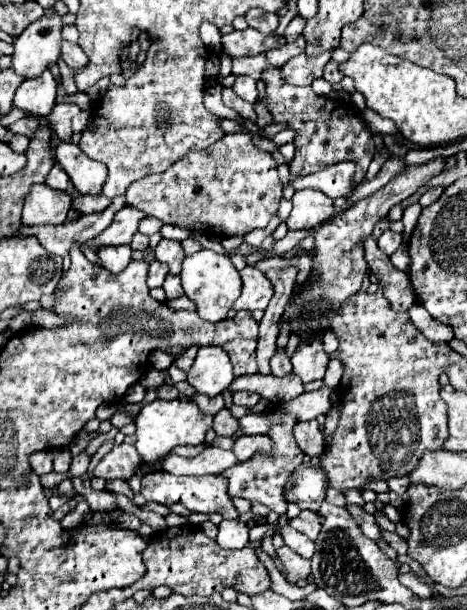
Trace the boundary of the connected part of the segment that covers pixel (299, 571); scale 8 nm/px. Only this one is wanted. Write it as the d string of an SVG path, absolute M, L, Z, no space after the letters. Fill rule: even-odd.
M283 546L283 548L277 550L277 554L279 554L279 558L283 560L283 564L287 568L287 576L289 576L291 584L295 584L297 580L307 578L311 574L311 562L301 558L299 554L295 554L291 548Z

